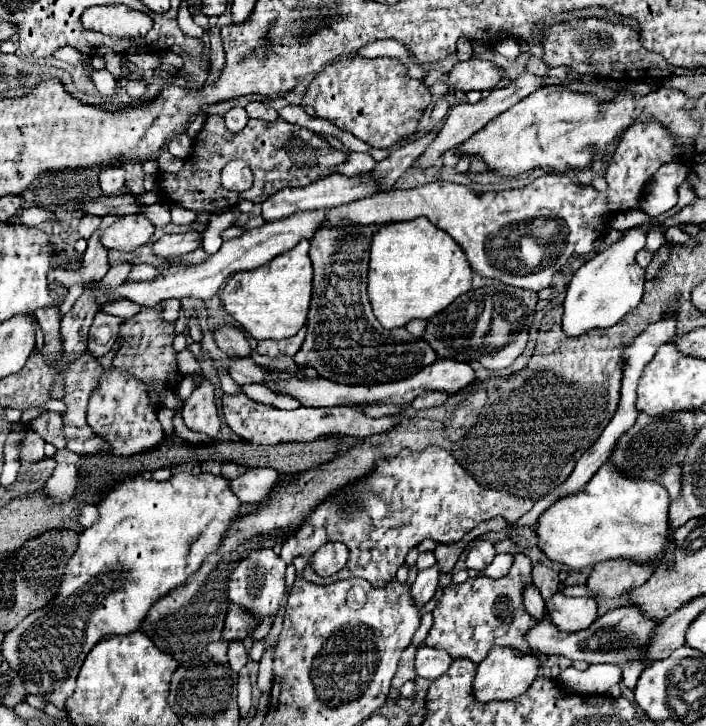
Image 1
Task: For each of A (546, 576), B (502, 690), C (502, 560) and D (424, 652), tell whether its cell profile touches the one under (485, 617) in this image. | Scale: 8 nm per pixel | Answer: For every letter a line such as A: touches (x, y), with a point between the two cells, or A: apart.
A: touches (530, 574)
B: touches (511, 648)
C: touches (504, 574)
D: touches (440, 649)

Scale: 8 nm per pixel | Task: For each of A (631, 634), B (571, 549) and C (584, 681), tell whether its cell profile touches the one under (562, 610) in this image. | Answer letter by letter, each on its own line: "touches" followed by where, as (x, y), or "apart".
A: touches (569, 631)
B: apart
C: apart

